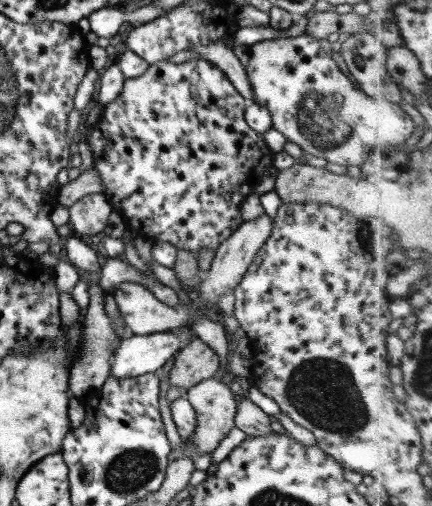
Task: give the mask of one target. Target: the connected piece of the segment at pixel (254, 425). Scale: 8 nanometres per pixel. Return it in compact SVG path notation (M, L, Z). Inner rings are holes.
M248 398L238 400L233 423L234 428L242 430L246 435L264 436L272 433L268 415Z

